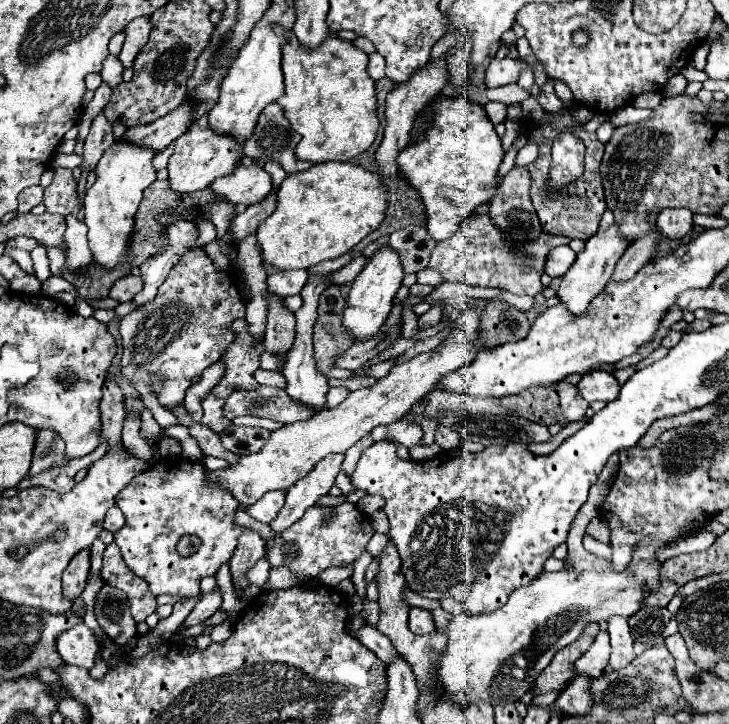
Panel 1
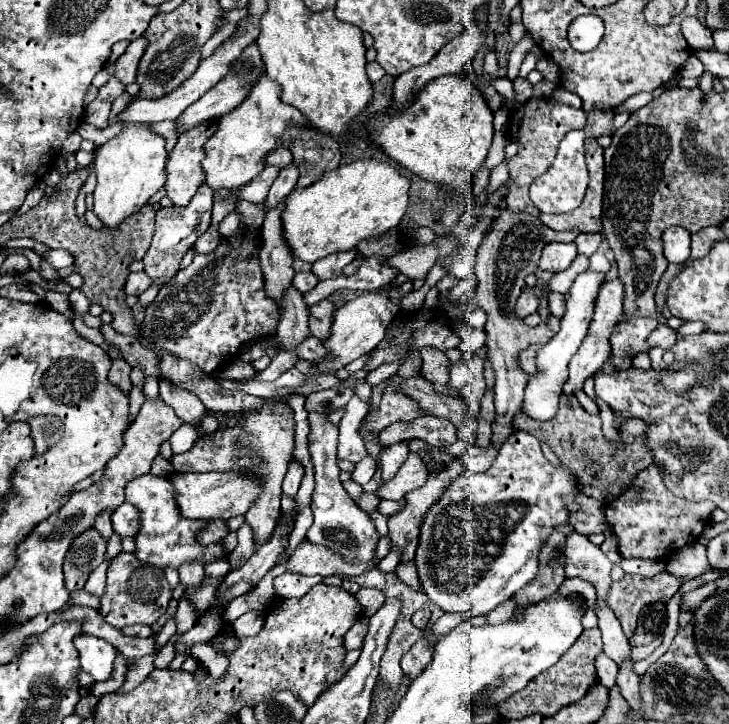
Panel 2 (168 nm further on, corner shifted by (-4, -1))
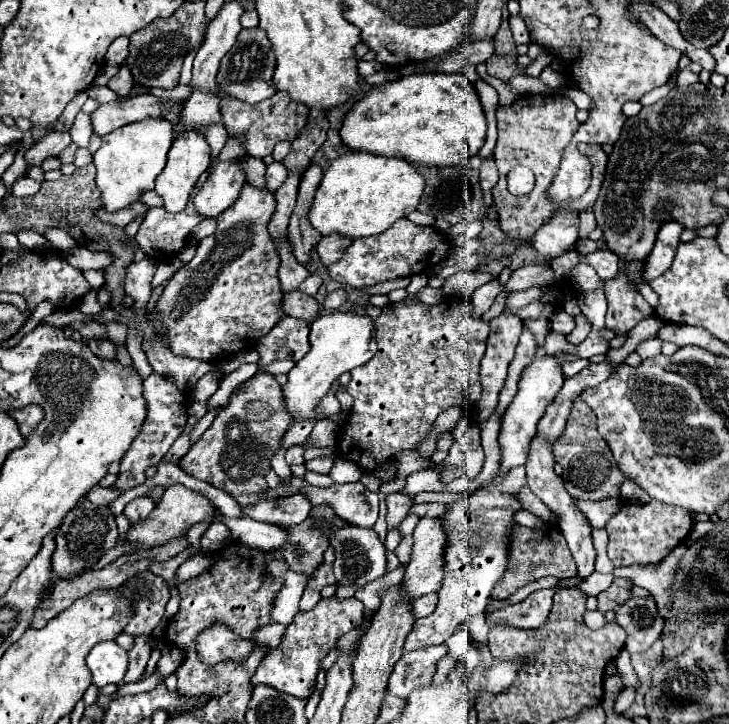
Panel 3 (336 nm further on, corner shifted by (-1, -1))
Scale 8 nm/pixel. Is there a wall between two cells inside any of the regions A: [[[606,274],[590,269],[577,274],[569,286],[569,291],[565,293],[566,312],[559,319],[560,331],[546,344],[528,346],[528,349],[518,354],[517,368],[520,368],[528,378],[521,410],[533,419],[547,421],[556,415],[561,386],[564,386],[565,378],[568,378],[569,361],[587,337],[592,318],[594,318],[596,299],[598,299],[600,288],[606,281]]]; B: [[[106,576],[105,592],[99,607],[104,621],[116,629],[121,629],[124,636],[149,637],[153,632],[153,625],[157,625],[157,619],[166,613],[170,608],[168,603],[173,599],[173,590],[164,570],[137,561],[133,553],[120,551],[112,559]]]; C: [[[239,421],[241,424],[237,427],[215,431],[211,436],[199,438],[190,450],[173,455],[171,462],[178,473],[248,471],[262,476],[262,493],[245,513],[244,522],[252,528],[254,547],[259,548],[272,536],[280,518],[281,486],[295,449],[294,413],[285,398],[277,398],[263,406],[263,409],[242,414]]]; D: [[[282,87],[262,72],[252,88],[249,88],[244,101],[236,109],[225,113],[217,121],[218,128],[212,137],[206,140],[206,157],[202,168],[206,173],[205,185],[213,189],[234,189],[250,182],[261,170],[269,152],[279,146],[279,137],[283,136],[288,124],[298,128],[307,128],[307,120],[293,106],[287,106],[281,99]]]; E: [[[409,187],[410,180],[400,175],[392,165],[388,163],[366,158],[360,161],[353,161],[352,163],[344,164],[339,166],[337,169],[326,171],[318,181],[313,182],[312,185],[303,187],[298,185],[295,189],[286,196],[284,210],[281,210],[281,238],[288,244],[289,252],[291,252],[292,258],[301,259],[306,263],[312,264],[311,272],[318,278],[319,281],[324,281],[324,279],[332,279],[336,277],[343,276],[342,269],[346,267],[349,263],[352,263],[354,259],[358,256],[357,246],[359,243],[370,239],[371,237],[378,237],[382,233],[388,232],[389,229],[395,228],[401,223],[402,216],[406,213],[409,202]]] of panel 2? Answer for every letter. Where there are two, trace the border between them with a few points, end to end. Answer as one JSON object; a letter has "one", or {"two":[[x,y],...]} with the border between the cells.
{"A":{"two":[[543,344],[535,356],[538,371],[528,378]]},"B":{"two":[[151,627],[147,624],[135,623],[127,624],[121,630]]},"C":"one","D":"one","E":{"two":[[356,250],[352,248],[346,251],[333,252],[312,264]]}}

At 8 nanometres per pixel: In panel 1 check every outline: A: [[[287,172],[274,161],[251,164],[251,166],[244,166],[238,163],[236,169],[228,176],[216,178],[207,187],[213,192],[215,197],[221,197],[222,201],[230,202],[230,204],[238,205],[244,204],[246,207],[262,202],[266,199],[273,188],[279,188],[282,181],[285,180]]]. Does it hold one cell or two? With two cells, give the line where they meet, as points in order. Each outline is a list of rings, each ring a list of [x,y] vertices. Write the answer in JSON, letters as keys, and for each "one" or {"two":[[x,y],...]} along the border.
{"A":{"two":[[262,163],[263,169],[271,177],[273,187]]}}

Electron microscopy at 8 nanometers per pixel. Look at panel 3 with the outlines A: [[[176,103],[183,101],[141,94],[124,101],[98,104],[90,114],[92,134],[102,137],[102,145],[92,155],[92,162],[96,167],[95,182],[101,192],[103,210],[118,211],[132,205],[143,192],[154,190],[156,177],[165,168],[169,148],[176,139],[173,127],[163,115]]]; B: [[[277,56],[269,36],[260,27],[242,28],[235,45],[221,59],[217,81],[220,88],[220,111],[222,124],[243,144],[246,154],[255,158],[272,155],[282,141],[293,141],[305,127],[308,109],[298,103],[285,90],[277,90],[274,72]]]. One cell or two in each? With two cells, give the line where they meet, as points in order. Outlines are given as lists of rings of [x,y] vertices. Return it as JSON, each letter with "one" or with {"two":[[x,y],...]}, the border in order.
{"A":{"two":[[162,118],[145,116],[139,120],[122,124],[102,137]]},"B":{"two":[[277,92],[255,104],[240,100],[230,93],[220,94]]}}

